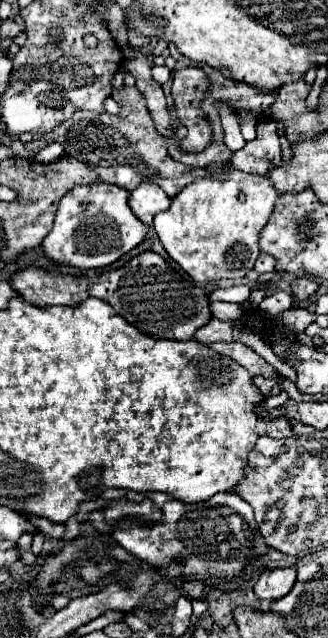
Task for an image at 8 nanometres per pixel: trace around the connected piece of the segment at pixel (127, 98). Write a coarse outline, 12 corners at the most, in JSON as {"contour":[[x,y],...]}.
{"contour":[[135,86],[121,112],[77,110],[43,138],[101,182],[179,194],[203,168],[175,162]]}

